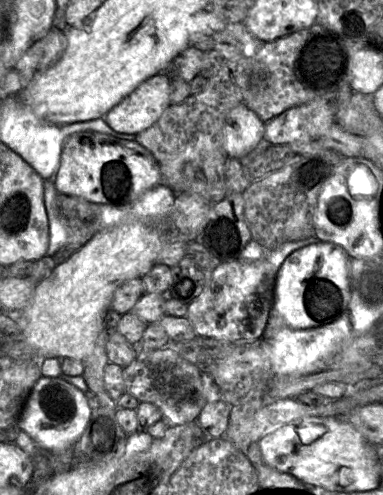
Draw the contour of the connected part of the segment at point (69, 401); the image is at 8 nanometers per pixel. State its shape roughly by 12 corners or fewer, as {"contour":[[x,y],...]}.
{"contour":[[41,376],[18,421],[50,452],[72,448],[92,412],[85,393]]}

